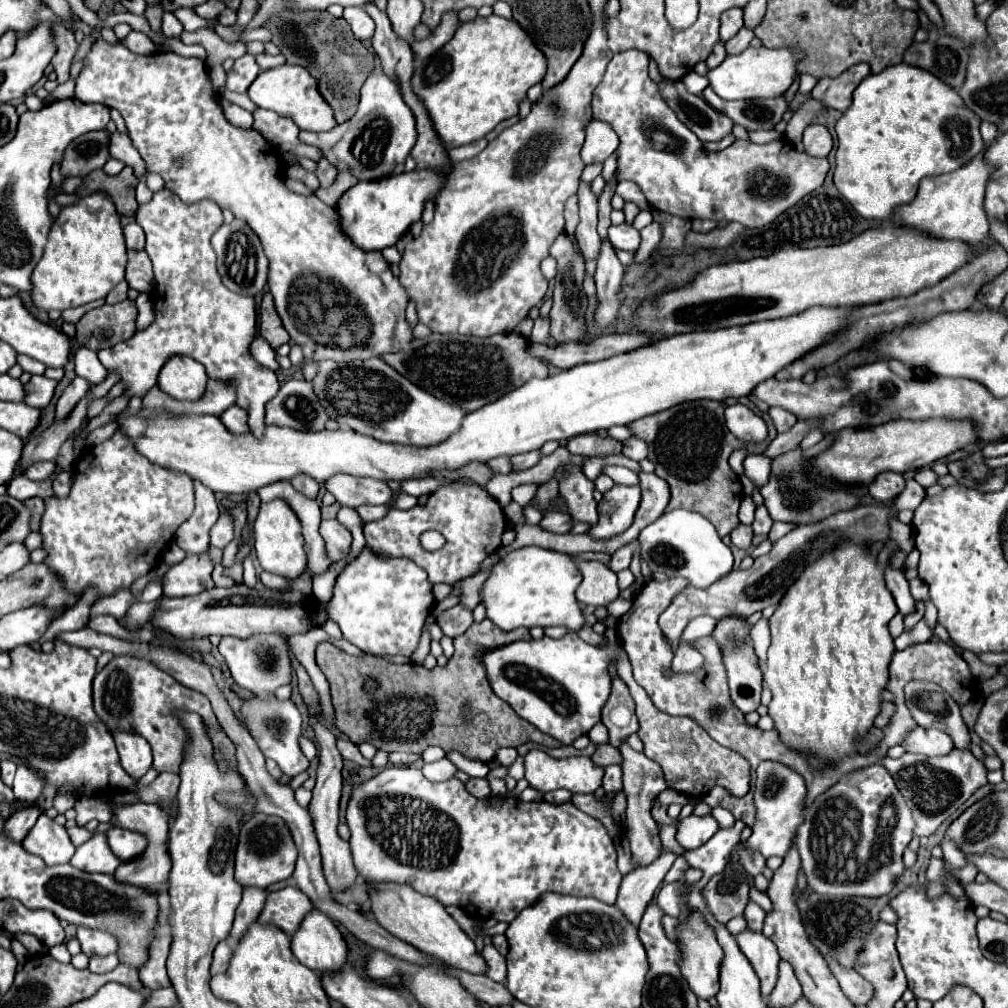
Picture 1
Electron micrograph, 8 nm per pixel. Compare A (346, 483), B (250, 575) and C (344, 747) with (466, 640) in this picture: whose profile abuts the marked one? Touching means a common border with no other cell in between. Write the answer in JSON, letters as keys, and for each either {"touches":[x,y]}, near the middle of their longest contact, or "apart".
{"A":"apart","B":"apart","C":{"touches":[352,742]}}

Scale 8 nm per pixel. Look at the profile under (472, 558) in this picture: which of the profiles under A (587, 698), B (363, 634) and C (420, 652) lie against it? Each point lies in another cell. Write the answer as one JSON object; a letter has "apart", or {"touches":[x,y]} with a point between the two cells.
{"A":"apart","B":{"touches":[405,558]},"C":"apart"}

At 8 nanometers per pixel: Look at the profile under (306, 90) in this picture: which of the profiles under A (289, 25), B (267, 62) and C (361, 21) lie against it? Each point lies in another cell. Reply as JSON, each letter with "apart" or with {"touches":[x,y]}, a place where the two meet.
{"A":{"touches":[318,87]},"B":{"touches":[274,66]},"C":"apart"}

